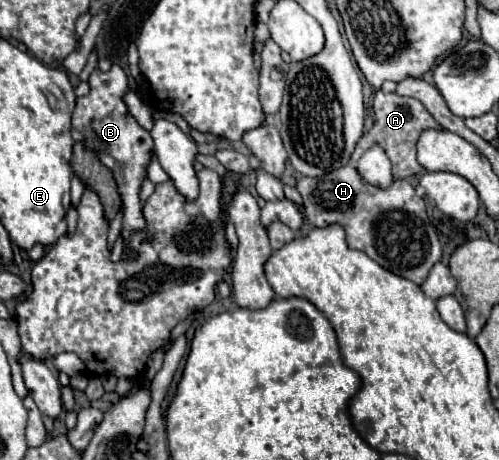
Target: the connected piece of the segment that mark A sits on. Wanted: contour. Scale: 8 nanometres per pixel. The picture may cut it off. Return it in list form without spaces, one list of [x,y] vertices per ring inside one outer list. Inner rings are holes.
[[[377,91],[375,93],[375,101],[373,101],[373,109],[375,109],[375,125],[365,135],[365,139],[361,139],[355,145],[355,151],[353,151],[351,159],[349,159],[349,163],[353,165],[365,149],[369,149],[373,143],[379,143],[385,149],[385,153],[391,159],[391,163],[393,163],[393,177],[395,179],[405,179],[405,177],[423,173],[423,167],[417,161],[419,135],[423,131],[427,131],[427,129],[441,129],[441,125],[431,117],[431,113],[423,107],[421,101],[405,99],[405,97],[399,97],[397,93],[385,95],[383,91]]]

